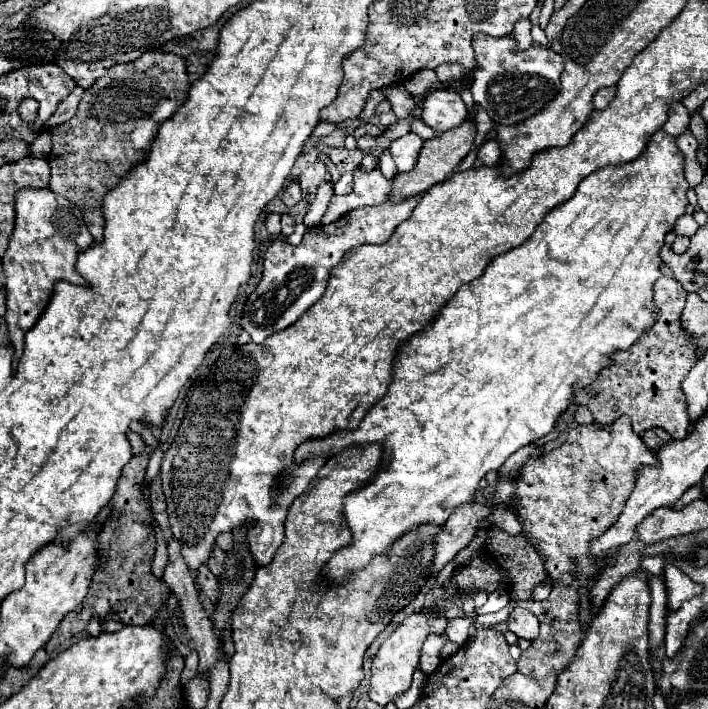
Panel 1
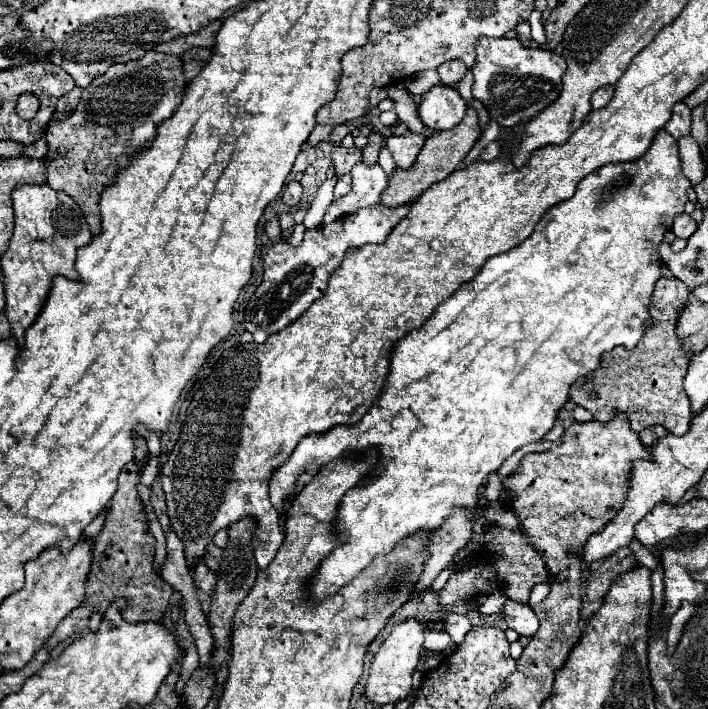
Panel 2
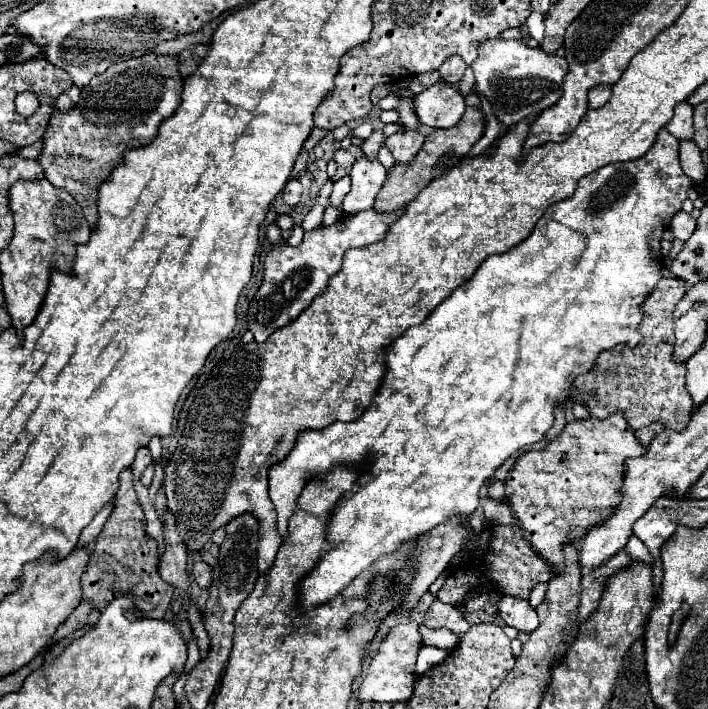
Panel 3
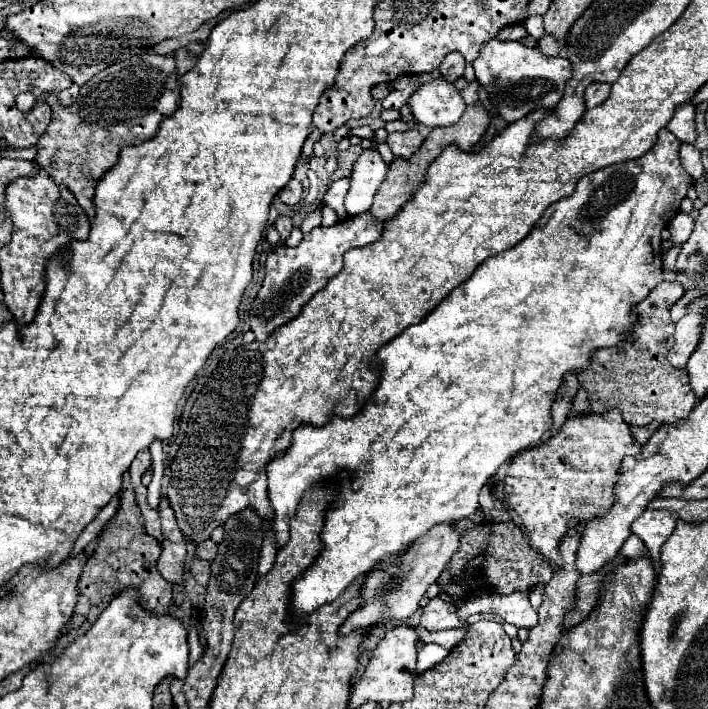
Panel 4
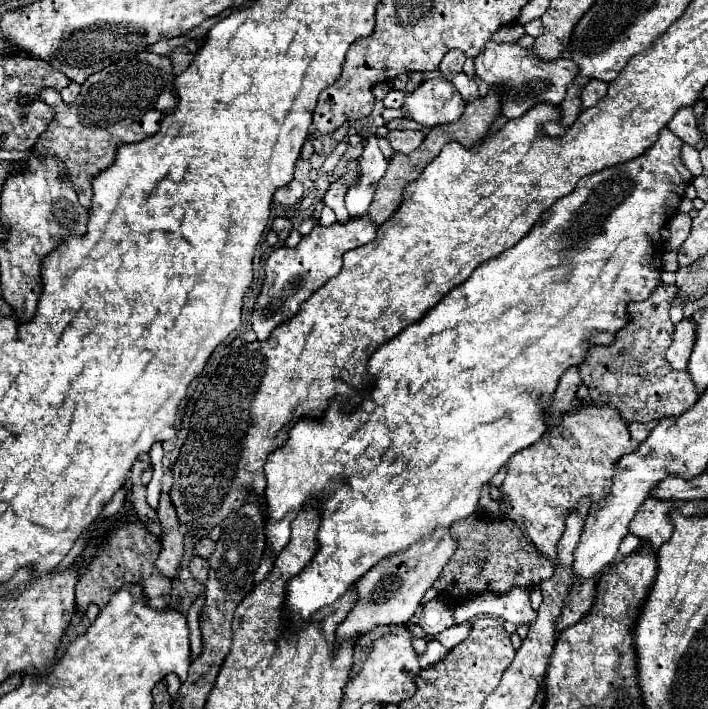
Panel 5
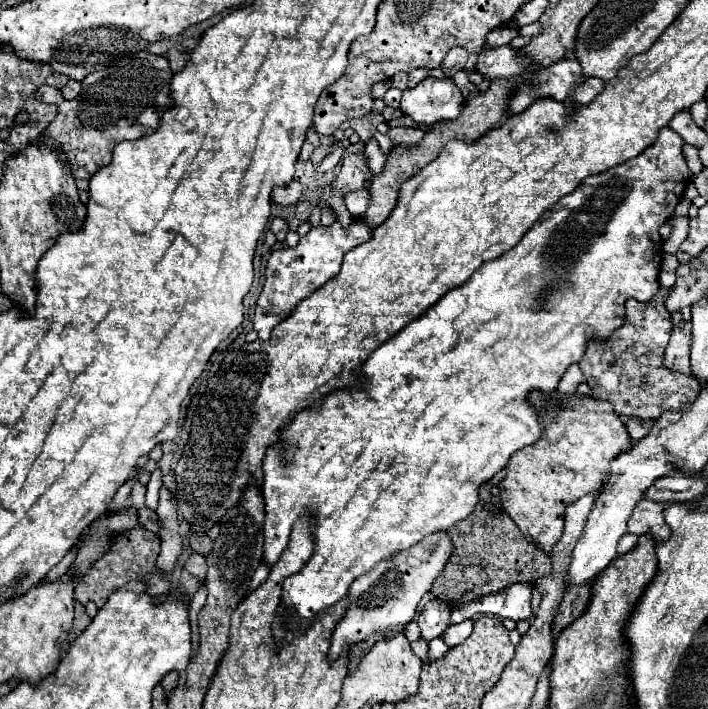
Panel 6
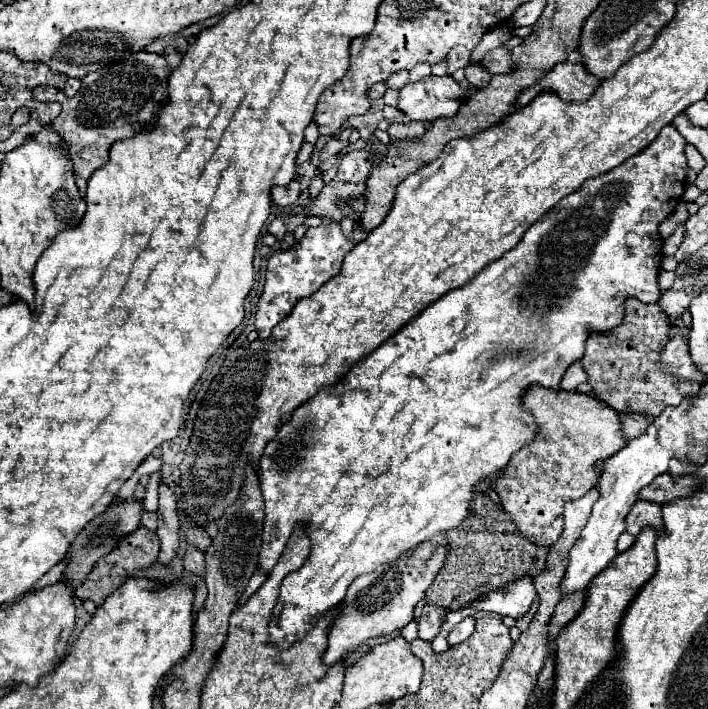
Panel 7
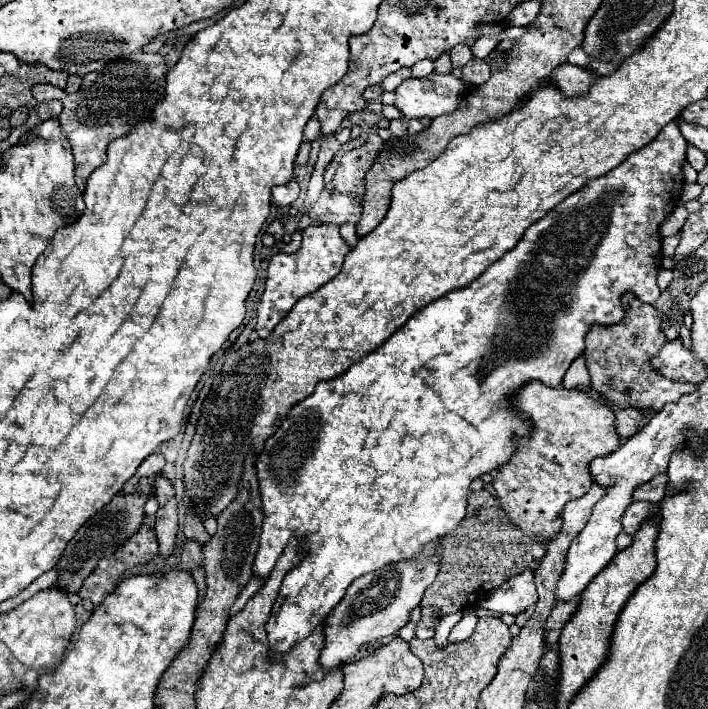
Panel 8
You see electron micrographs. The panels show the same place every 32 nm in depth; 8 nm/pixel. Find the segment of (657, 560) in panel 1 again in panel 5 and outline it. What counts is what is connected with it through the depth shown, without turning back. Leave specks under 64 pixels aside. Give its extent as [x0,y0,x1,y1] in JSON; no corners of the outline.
[618,534,640,556]

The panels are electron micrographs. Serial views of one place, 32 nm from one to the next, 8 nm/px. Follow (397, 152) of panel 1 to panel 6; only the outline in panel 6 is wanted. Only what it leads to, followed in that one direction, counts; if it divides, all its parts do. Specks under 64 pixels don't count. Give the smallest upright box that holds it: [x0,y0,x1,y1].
[388,126,424,144]

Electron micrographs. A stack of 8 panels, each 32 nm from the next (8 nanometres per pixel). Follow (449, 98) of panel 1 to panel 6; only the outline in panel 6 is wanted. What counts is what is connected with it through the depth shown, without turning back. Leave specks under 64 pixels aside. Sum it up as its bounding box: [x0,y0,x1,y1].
[400,76,464,124]

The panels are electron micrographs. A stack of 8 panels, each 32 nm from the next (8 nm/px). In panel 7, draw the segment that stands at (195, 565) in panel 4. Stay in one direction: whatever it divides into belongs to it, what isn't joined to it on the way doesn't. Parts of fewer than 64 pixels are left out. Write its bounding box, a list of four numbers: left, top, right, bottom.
[184,544,204,574]

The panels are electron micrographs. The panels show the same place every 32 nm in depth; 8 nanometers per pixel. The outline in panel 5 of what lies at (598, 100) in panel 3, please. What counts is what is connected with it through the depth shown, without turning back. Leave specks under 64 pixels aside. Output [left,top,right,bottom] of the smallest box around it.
[580,78,608,108]

